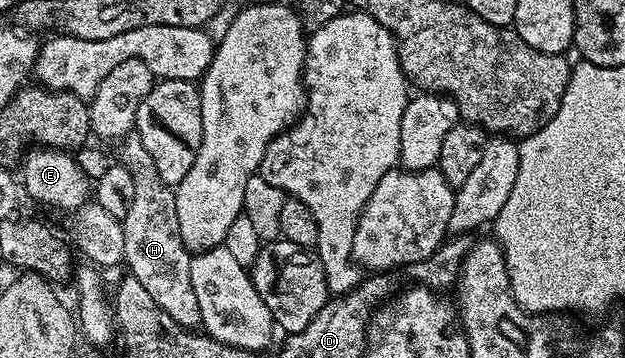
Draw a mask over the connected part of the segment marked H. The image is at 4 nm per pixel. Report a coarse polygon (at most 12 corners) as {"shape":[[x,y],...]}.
{"shape":[[136,133],[116,144],[131,173],[124,266],[151,301],[201,327],[175,190]]}

